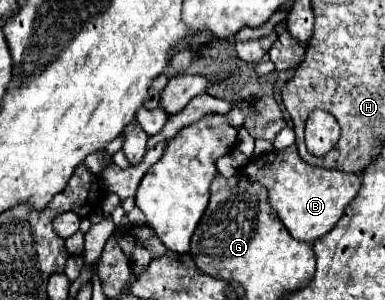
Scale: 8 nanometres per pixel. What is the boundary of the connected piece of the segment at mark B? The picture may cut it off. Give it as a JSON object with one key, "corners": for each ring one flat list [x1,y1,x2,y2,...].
{"corners":[[290,145,284,151,272,151,250,159,244,167,244,173,250,179,260,181,268,189,270,205,276,209,280,221,290,231,290,235,308,243,320,239,322,235,334,229,338,219,344,215,344,209,350,205,350,201,358,195,362,187,362,179,358,175,312,167,304,163,298,157,296,145]]}

